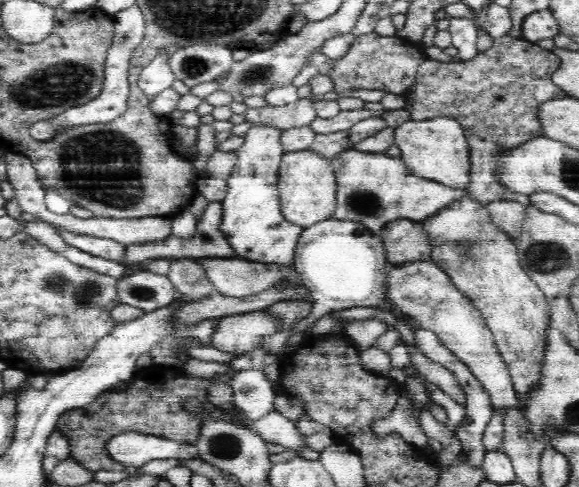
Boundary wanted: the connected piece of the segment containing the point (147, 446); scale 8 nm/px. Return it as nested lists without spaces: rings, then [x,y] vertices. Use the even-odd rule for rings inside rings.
[[[123,432],[110,437],[100,446],[100,451],[123,466],[133,467],[139,467],[152,459],[189,459],[198,455],[196,446],[137,432]]]

